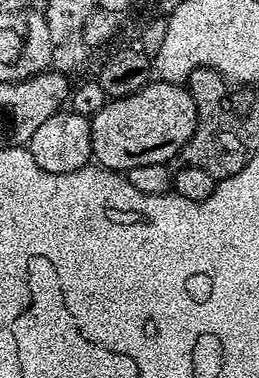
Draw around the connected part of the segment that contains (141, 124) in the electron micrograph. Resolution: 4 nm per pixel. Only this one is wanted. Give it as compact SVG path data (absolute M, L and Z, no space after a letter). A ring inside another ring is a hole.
M153 80L134 96L109 100L92 115L92 157L105 170L127 172L142 164L168 164L194 136L196 105L187 85Z

